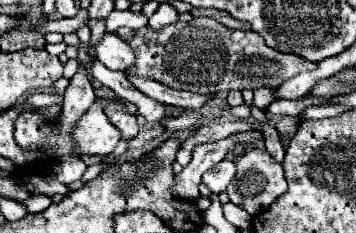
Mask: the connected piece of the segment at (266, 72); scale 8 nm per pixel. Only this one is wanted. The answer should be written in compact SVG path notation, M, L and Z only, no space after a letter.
M192 18L190 22L176 22L160 32L148 26L140 28L128 42L136 52L136 64L128 70L136 76L158 80L176 90L196 94L218 94L230 90L274 88L300 72L310 72L316 62L304 60L296 54L282 54L268 48L256 32L228 30L214 18Z

